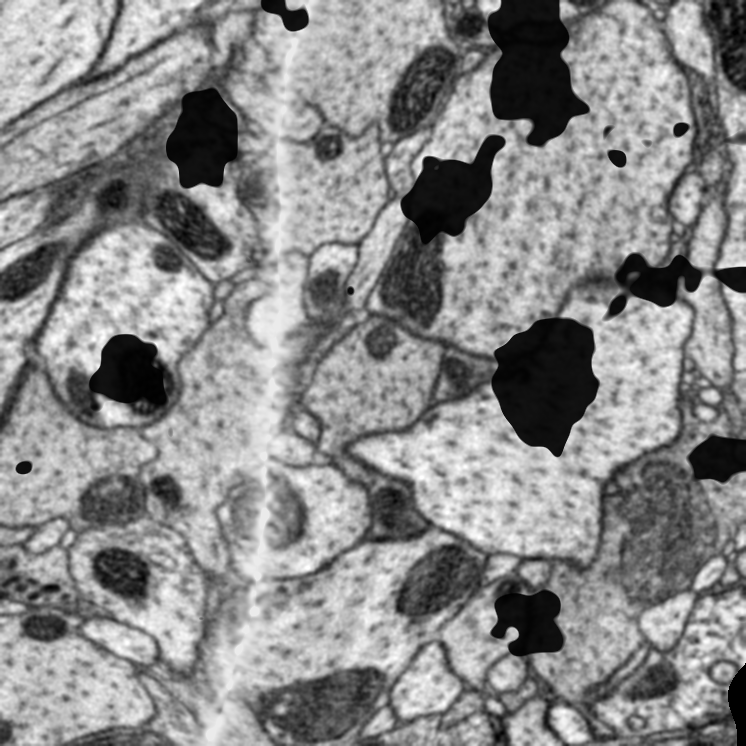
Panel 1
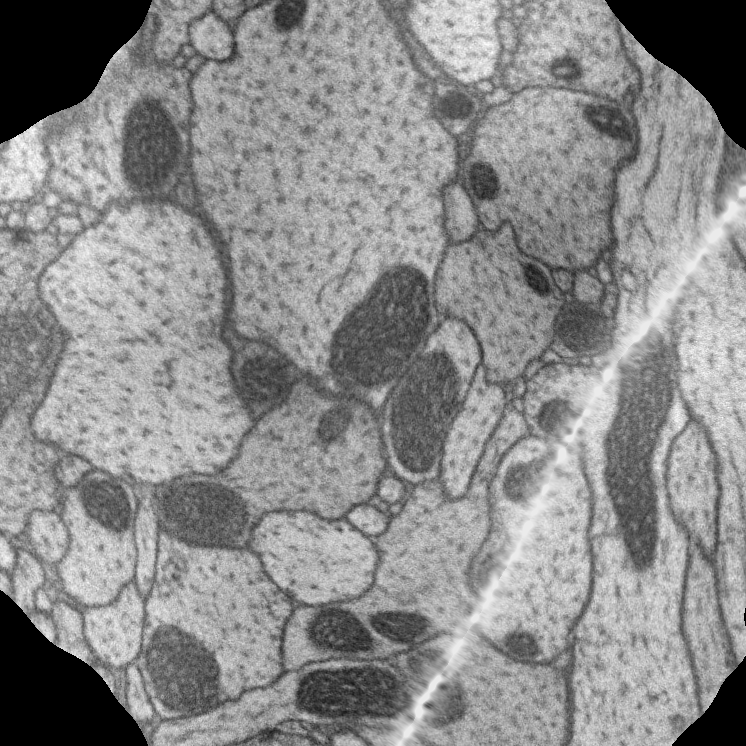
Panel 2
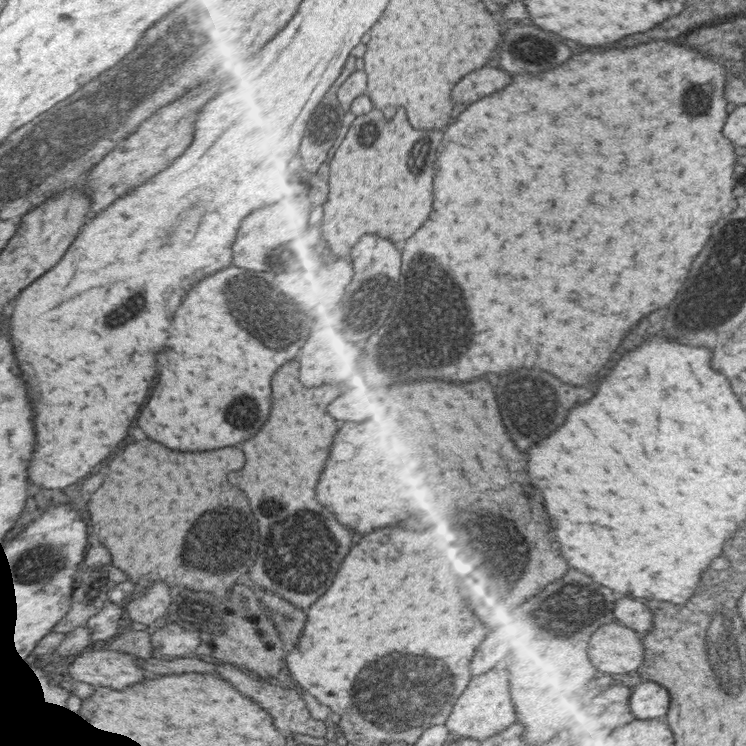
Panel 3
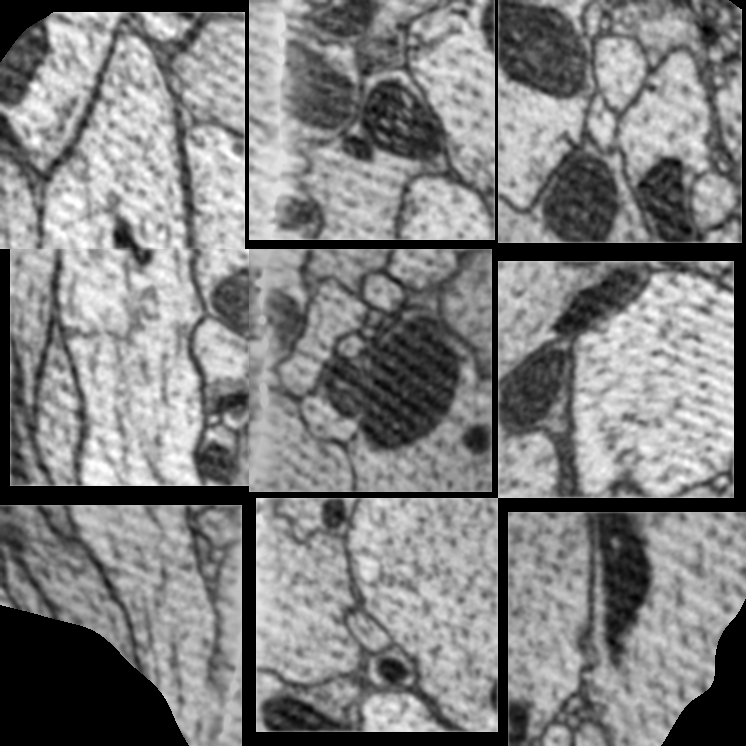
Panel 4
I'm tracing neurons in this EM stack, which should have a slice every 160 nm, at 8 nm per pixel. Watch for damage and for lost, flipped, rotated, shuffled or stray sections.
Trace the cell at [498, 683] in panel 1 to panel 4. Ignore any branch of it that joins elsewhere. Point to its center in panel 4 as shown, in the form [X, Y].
[713, 198]

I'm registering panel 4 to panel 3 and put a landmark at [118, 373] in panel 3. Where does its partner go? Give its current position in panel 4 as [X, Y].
[145, 168]

